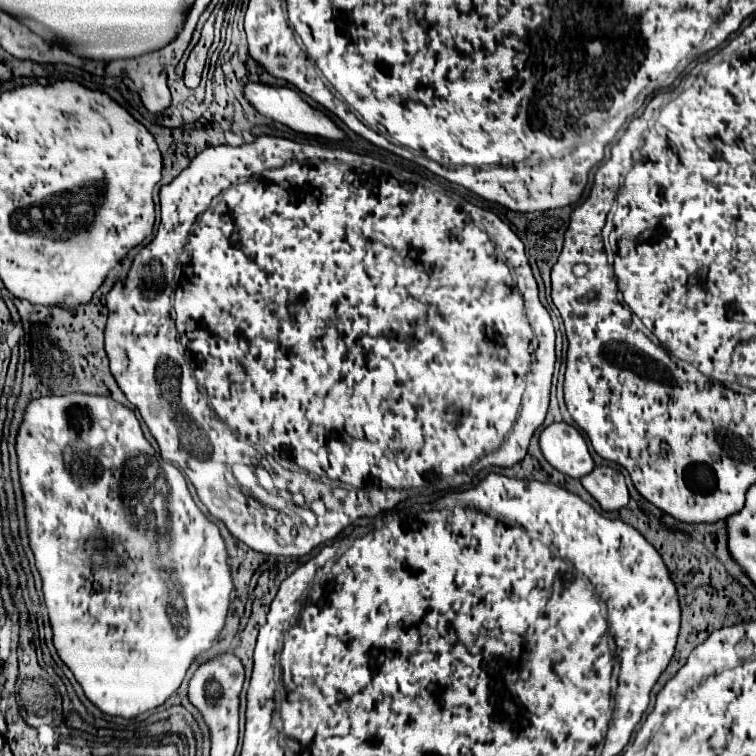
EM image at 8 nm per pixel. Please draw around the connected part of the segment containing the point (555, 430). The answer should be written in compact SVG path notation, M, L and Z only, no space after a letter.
M566 422L544 428L540 434L540 448L544 458L566 476L582 478L594 468L586 440L574 426Z

